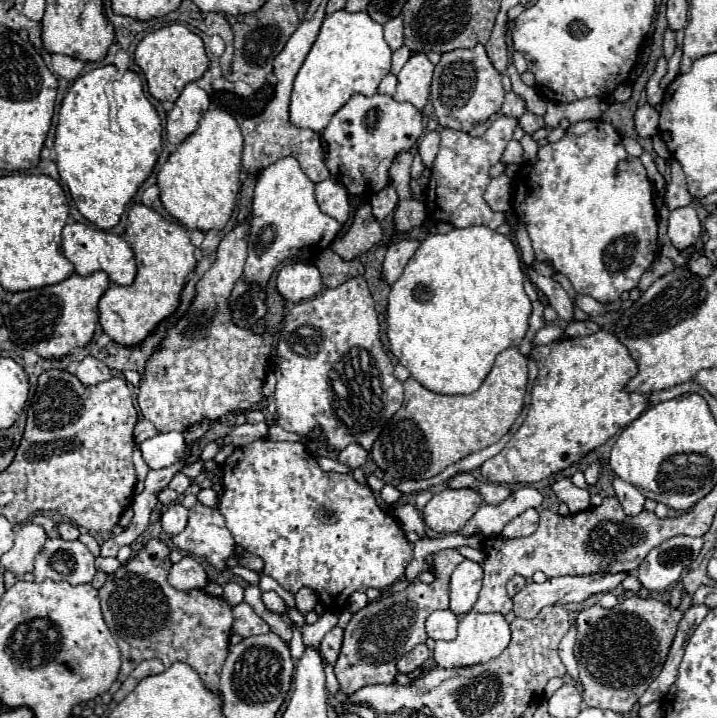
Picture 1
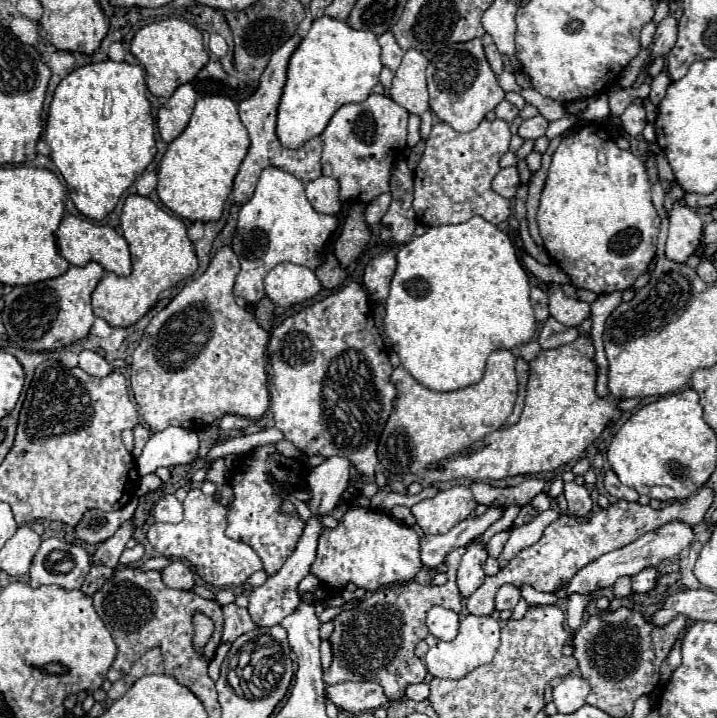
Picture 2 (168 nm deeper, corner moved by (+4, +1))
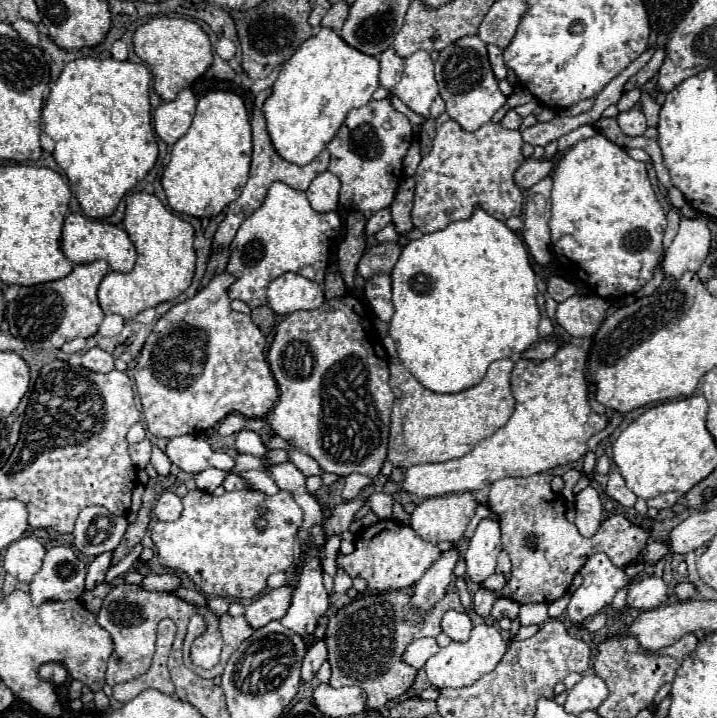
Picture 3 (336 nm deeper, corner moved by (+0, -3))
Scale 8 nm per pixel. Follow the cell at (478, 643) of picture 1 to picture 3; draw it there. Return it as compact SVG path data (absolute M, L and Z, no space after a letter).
M481 624L481 626L473 628L471 638L467 642L451 642L449 646L441 648L435 656L431 656L425 664L425 672L427 672L429 682L435 688L465 688L465 686L475 684L481 676L495 670L495 666L503 658L505 650L507 650L507 646L505 646L505 640L501 638L499 630L489 624Z

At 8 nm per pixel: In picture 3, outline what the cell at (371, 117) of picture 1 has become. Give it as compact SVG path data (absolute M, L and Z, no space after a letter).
M389 98L371 100L369 104L351 110L345 124L327 146L331 154L329 172L341 182L339 204L347 210L363 212L365 218L381 208L389 208L403 176L403 156L411 146L411 138L413 130L409 118L397 112Z

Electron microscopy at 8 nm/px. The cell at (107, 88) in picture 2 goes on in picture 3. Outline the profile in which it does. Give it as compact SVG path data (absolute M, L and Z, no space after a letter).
M79 58L67 62L61 76L55 80L43 104L43 132L55 142L53 158L65 172L71 192L77 196L83 212L89 218L107 218L113 214L121 198L147 176L157 160L157 142L151 128L149 104L151 74L143 64L113 58Z

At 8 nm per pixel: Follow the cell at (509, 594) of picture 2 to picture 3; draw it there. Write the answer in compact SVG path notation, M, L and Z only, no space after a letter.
M499 598L495 604L493 604L493 610L491 610L491 618L493 620L499 620L499 618L517 618L519 614L519 604L515 600L509 600L509 598Z

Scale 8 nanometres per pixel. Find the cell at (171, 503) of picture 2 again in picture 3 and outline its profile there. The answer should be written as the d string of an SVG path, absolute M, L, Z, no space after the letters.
M163 492L161 498L157 500L155 504L155 516L163 522L171 522L171 520L177 520L183 512L183 506L181 506L181 498L175 496L173 492Z

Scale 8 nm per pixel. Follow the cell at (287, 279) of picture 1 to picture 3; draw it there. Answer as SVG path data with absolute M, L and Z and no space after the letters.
M287 272L273 280L267 288L267 300L275 314L287 316L297 310L315 310L325 302L323 290L319 284Z

